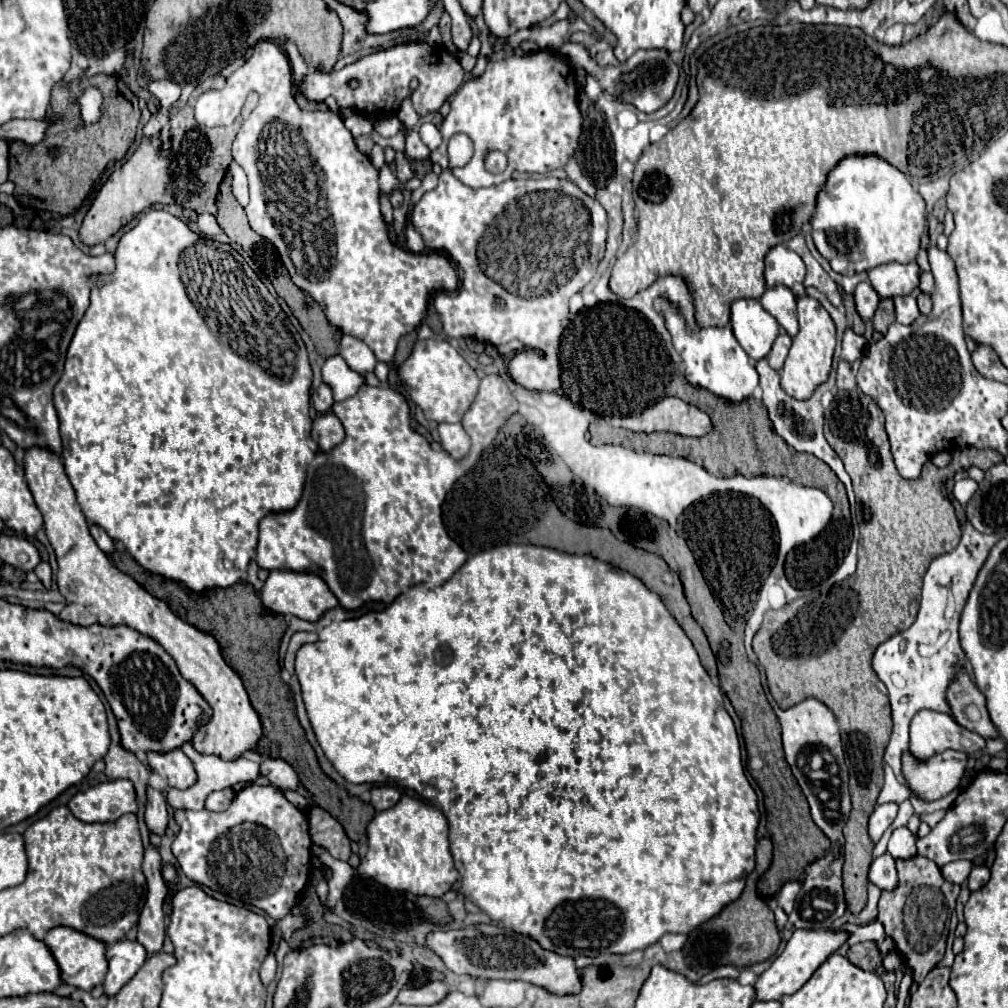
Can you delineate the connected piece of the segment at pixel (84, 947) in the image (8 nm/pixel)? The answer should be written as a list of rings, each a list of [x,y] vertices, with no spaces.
[[[58,926],[58,928],[52,928],[46,938],[44,938],[44,944],[48,946],[48,950],[52,952],[58,968],[60,968],[60,978],[64,984],[68,986],[74,986],[78,990],[86,990],[90,992],[94,986],[102,984],[104,976],[106,976],[106,970],[108,970],[108,962],[106,962],[106,944],[96,940],[96,938],[90,938],[82,932],[76,932],[72,928],[64,928],[64,926]]]

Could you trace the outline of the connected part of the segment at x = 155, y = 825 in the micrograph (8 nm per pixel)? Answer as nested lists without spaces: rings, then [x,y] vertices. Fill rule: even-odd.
[[[146,788],[148,794],[148,804],[146,804],[146,824],[150,832],[164,834],[166,824],[168,824],[168,810],[166,810],[166,798],[160,790]]]

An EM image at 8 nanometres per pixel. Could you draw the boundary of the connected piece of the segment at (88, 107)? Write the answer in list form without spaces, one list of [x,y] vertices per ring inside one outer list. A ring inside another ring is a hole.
[[[88,88],[88,92],[84,92],[84,96],[82,96],[82,100],[76,100],[76,106],[80,110],[82,124],[96,124],[102,118],[102,96],[98,96],[98,88]]]

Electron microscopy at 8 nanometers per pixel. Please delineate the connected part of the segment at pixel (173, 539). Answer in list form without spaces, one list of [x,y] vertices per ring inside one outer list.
[[[144,212],[138,224],[120,238],[114,258],[116,270],[112,274],[92,278],[90,308],[76,328],[74,340],[68,348],[64,374],[54,388],[54,406],[60,420],[64,448],[62,462],[66,476],[76,492],[88,524],[102,526],[112,540],[122,542],[140,566],[152,574],[182,582],[194,592],[228,588],[242,580],[250,560],[254,558],[258,522],[270,512],[286,512],[298,504],[306,478],[306,464],[312,462],[314,450],[318,450],[318,444],[314,444],[310,436],[312,420],[308,412],[312,368],[306,346],[288,316],[282,312],[278,300],[268,292],[262,280],[230,244],[220,244],[194,234],[170,212]]]

